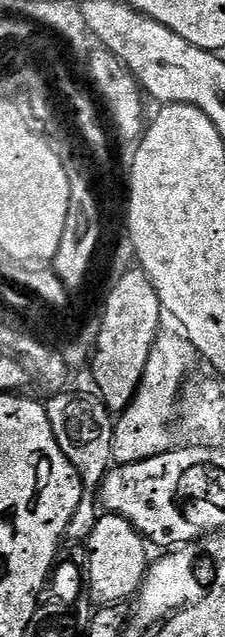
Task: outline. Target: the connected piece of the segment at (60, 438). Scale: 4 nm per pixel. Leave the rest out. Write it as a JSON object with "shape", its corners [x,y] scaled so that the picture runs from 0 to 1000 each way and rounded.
{"shape":[[[249,615],[200,633],[209,655],[236,670],[240,686],[316,732],[351,743],[373,763],[431,765],[489,741],[502,727],[502,689],[511,661],[453,625],[418,615]]]}

